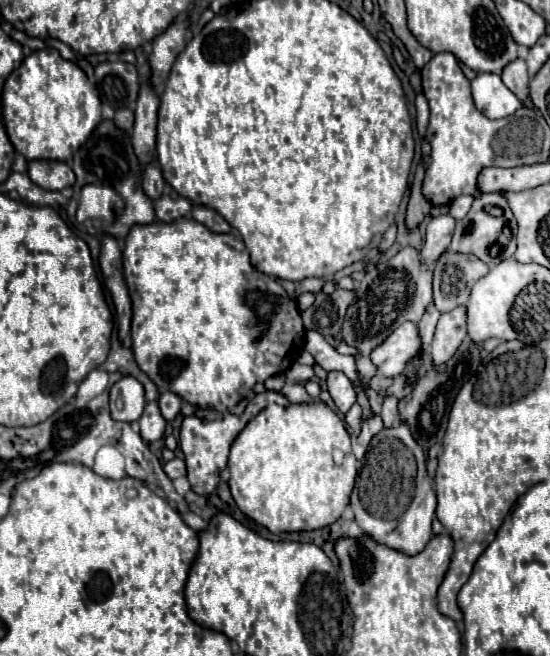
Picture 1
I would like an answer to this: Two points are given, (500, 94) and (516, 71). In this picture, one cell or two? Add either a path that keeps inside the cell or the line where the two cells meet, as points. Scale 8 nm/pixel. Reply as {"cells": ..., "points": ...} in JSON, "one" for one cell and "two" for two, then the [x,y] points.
{"cells":"two","points":[[500,74],[504,85],[523,102]]}

